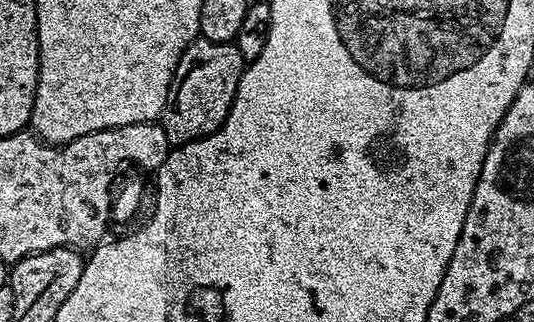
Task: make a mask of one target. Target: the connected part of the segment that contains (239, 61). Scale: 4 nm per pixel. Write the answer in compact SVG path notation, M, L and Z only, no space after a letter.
M206 43L203 46L194 66L185 70L176 85L178 125L190 139L211 137L231 120L232 110L238 100L238 90L242 87L242 79L248 68L248 62L237 44Z

